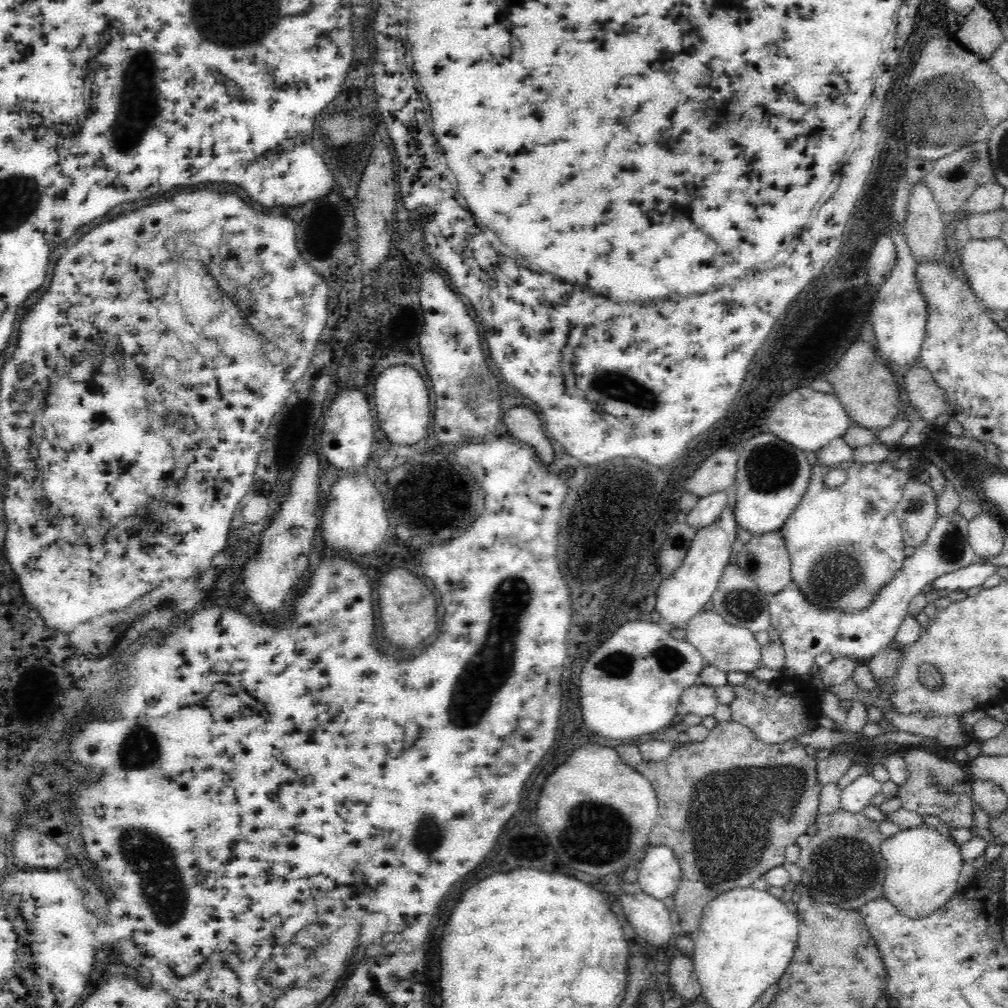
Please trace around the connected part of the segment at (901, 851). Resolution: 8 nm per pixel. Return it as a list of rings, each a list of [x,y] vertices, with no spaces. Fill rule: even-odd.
[[[924,824],[900,830],[882,841],[881,853],[887,862],[883,897],[907,918],[917,920],[930,916],[957,892],[964,862],[959,846],[933,827]]]

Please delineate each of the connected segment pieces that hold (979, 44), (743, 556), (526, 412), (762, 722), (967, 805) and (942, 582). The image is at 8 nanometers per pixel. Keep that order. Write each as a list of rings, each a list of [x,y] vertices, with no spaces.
[[[982,3],[976,4],[970,14],[966,16],[966,21],[959,24],[958,30],[954,33],[962,46],[966,47],[974,55],[980,58],[988,58],[1004,40],[1003,32],[1001,31],[998,20],[990,13],[990,10]]]
[[[781,531],[752,535],[737,552],[736,565],[766,595],[775,594],[792,581],[791,560]]]
[[[514,406],[508,412],[504,412],[502,420],[514,438],[530,444],[536,450],[538,458],[544,464],[552,462],[552,456],[554,456],[552,444],[550,444],[548,436],[544,434],[544,428],[542,428],[538,414],[534,414],[526,406]]]
[[[748,676],[743,684],[734,685],[733,689],[735,699],[729,704],[731,720],[746,726],[764,744],[782,744],[782,742],[794,740],[796,736],[806,735],[811,724],[810,720],[818,719],[822,715],[815,706],[815,699],[826,691],[824,688],[821,693],[815,692],[809,683],[794,681],[784,676],[770,680],[760,680],[758,677]]]
[[[919,746],[906,747],[900,750],[900,754],[908,767],[908,780],[899,787],[896,794],[900,797],[901,806],[906,810],[917,812],[919,815],[939,815],[940,820],[947,824],[949,828],[962,827],[969,829],[973,822],[973,791],[971,790],[971,778],[966,774],[966,770],[960,766],[960,763],[937,751],[920,748]]]
[[[972,563],[964,568],[944,574],[936,578],[931,585],[936,591],[949,590],[951,592],[965,592],[971,588],[981,586],[987,578],[997,574],[997,566],[988,563]]]

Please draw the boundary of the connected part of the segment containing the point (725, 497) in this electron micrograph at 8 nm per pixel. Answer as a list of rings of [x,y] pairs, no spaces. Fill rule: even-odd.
[[[720,490],[708,495],[699,498],[697,506],[687,515],[687,524],[694,530],[700,530],[716,522],[724,512],[726,504],[730,502],[728,491]]]

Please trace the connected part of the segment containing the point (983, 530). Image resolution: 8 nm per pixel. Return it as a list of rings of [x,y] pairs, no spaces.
[[[981,512],[969,521],[969,543],[974,552],[984,559],[996,556],[1003,548],[1003,525],[989,514]]]

